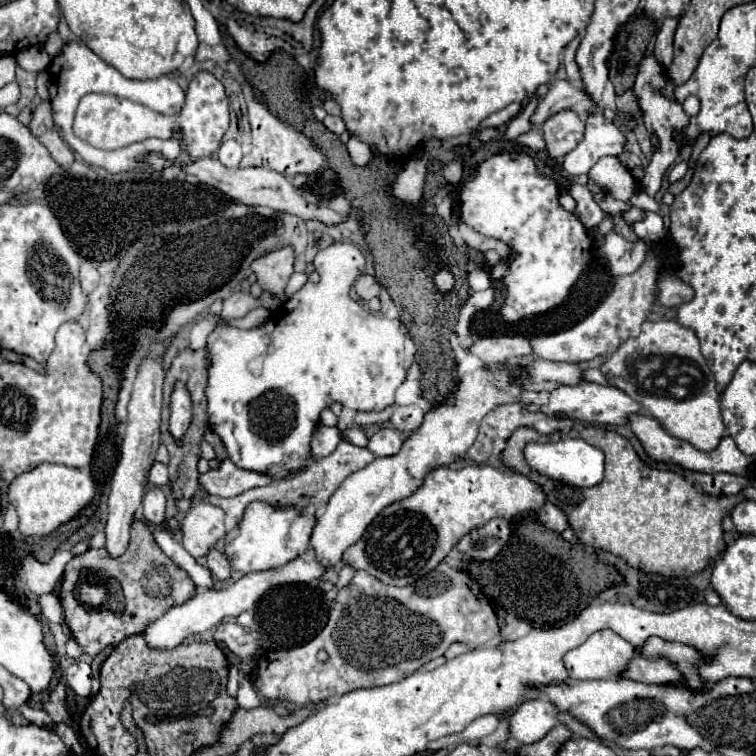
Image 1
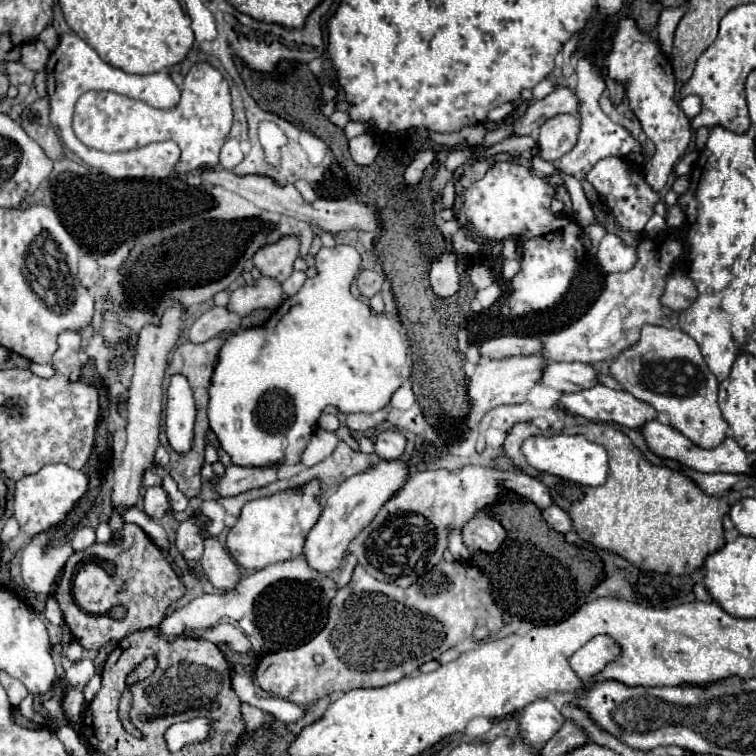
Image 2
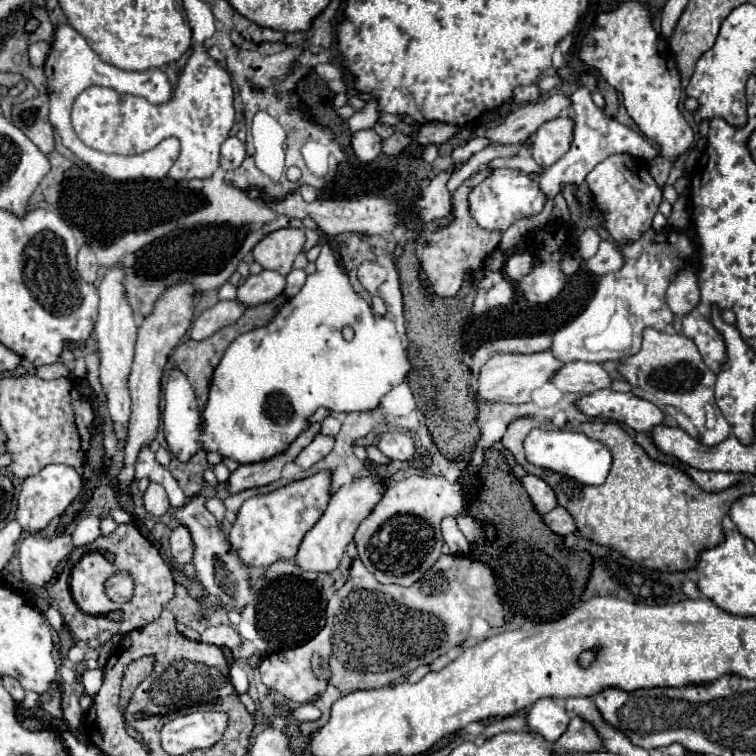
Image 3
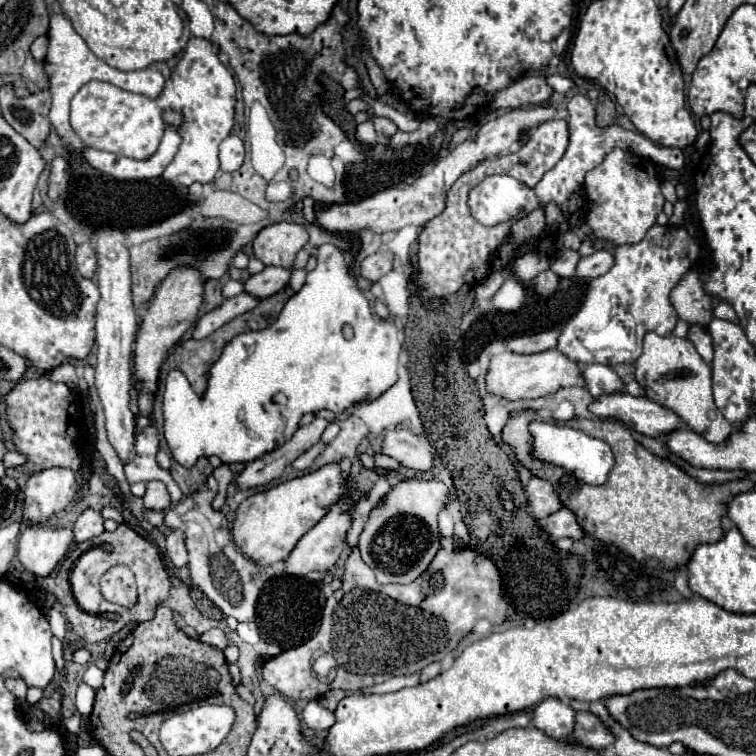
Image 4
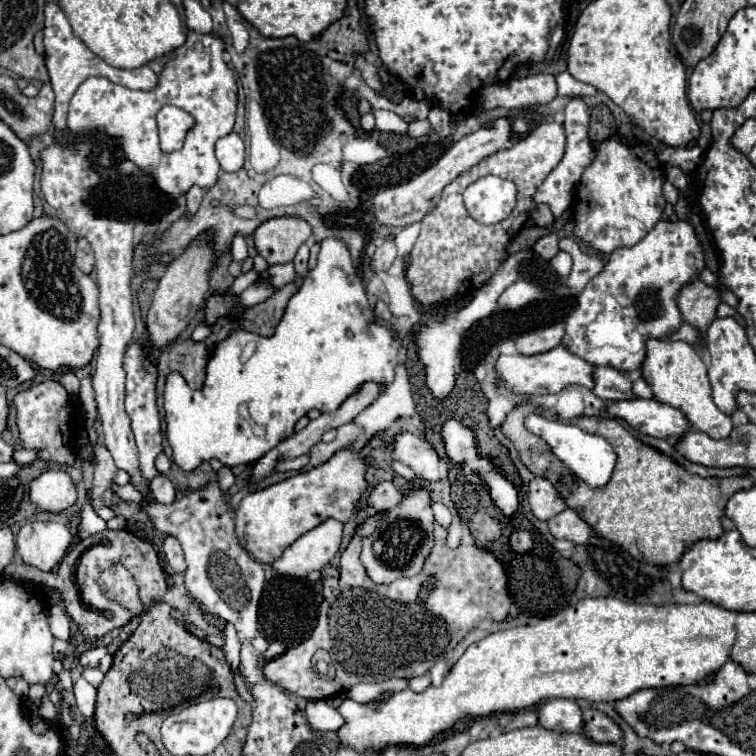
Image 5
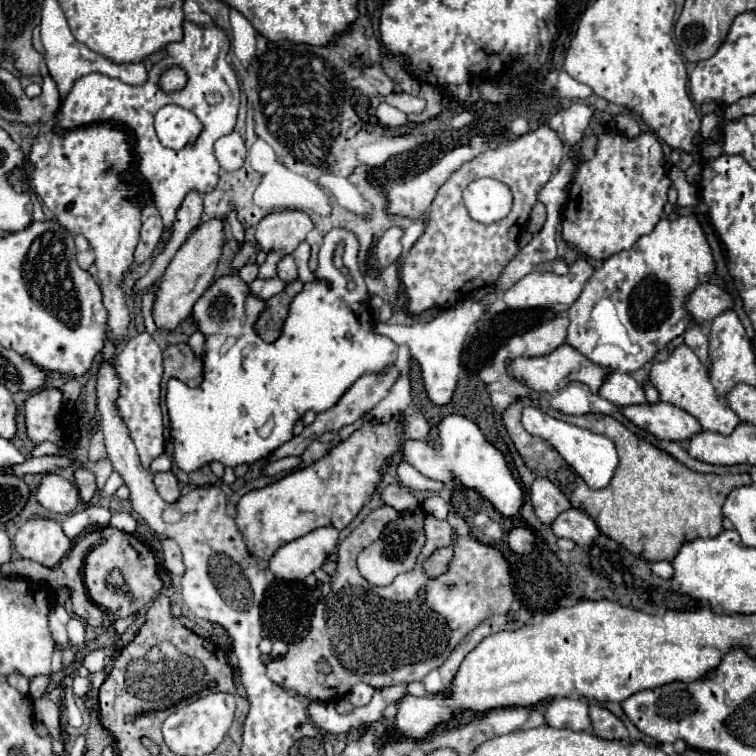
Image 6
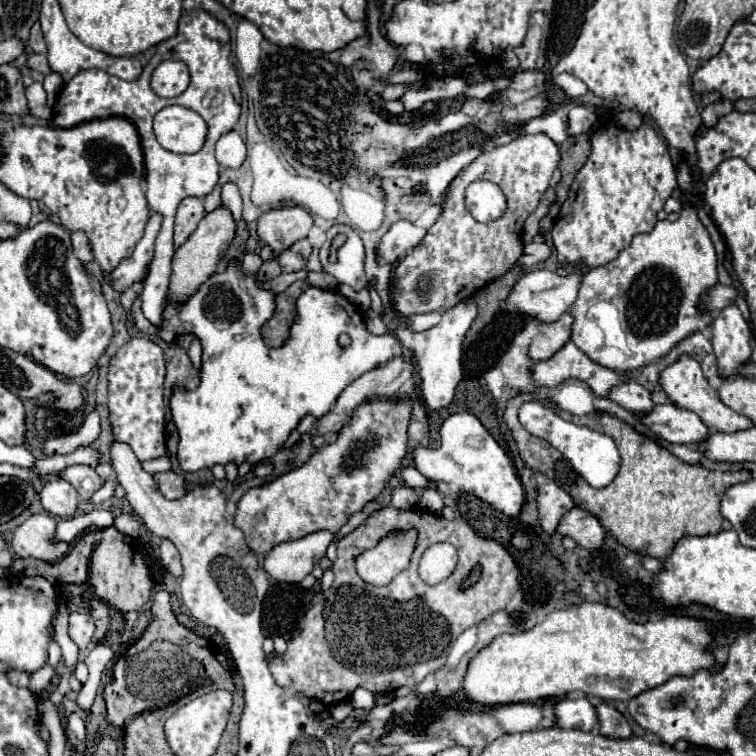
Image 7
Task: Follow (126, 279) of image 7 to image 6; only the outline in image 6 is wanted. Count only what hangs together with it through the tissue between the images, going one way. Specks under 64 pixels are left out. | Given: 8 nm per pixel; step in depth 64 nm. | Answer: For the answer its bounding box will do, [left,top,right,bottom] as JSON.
[136,216,160,264]

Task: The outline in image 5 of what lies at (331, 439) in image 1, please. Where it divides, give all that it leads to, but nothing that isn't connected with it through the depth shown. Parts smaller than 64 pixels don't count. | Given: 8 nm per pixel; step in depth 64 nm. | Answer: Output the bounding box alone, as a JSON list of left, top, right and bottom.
[276,454,310,472]

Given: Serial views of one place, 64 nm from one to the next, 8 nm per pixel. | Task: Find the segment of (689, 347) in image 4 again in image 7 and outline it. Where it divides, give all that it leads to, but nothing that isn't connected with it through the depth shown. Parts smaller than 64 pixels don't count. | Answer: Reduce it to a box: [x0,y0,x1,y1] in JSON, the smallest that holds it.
[660,354,754,432]

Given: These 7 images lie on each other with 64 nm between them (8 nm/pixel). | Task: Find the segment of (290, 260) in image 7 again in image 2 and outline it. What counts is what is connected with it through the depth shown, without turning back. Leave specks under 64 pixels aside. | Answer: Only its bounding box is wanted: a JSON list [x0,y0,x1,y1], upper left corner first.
[228,278,282,316]

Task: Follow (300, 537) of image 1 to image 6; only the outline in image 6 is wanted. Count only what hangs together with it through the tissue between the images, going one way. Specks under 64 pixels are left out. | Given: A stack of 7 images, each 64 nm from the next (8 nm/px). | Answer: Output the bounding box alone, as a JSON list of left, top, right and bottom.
[236,413,402,560]

